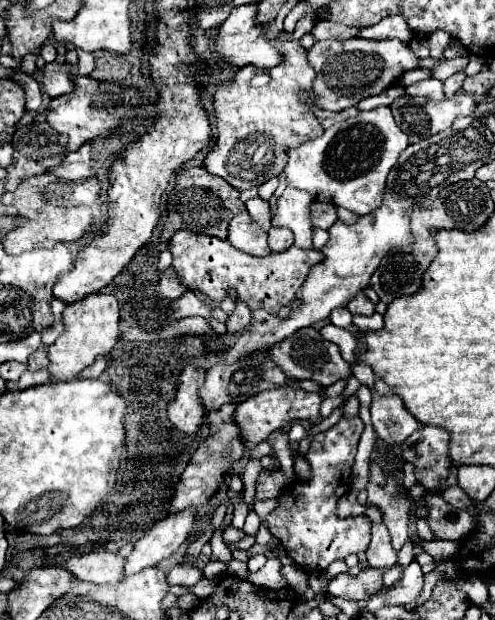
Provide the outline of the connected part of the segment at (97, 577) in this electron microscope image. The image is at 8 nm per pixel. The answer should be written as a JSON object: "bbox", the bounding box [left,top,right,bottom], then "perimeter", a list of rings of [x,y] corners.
{"bbox":[60,553,124,583],"perimeter":[[[86,553],[80,557],[70,557],[62,561],[60,567],[72,573],[80,581],[88,583],[114,583],[124,577],[124,557],[116,553]]]}

